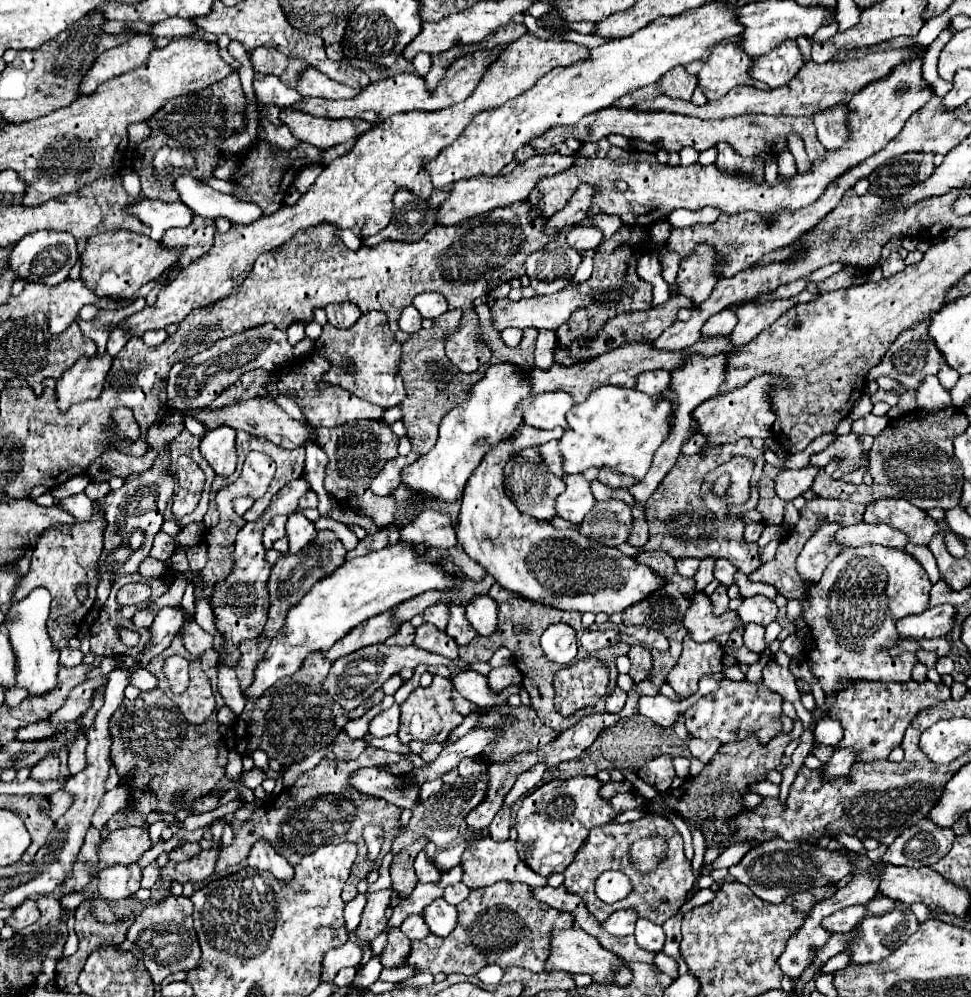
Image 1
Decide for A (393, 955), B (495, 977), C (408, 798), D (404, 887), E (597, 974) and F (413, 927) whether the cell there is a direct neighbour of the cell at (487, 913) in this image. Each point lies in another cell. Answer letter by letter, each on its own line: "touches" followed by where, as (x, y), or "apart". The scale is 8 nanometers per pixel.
A: touches (408, 953)
B: touches (490, 964)
C: apart
D: apart
E: touches (550, 943)
F: touches (420, 939)

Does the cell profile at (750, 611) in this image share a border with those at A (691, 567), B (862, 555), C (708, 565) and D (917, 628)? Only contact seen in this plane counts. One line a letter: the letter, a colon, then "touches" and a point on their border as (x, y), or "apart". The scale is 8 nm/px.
A: apart
B: apart
C: apart
D: apart

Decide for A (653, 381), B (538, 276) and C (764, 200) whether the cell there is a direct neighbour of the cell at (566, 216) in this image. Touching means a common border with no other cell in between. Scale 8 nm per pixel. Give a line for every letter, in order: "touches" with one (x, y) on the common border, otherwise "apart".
A: apart
B: touches (568, 225)
C: touches (574, 191)

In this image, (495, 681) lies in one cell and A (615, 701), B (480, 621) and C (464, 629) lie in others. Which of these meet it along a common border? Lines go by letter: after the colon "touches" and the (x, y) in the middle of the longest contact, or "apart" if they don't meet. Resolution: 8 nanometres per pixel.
A: apart
B: apart
C: apart

